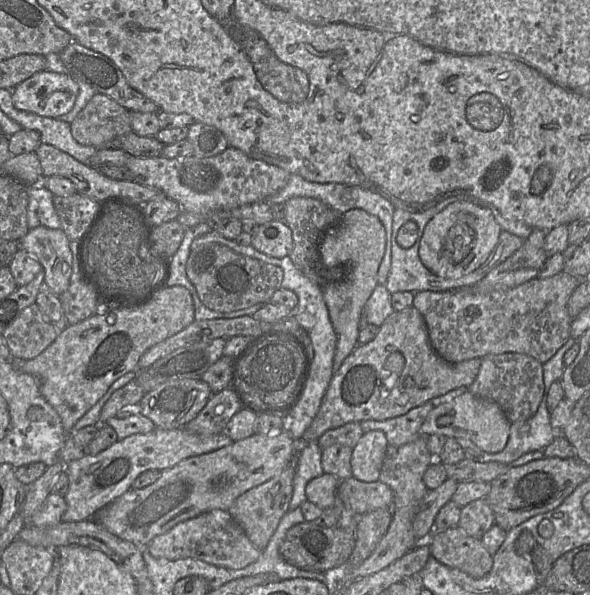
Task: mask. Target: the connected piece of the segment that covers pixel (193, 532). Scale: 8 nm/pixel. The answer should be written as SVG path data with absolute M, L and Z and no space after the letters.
M221 509L204 512L179 522L166 533L153 538L145 548L156 558L168 560L196 558L228 569L242 569L257 561L261 554L231 514Z

